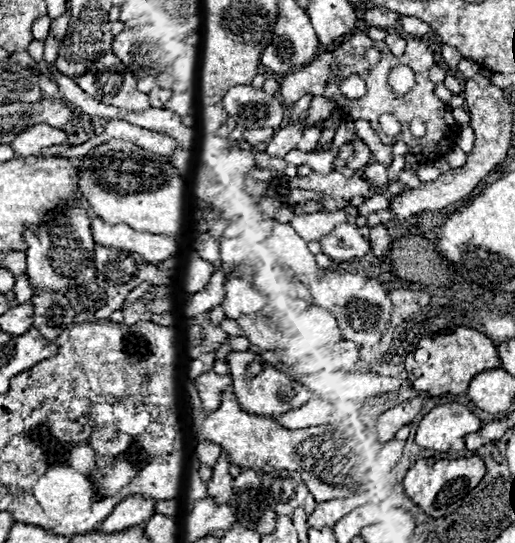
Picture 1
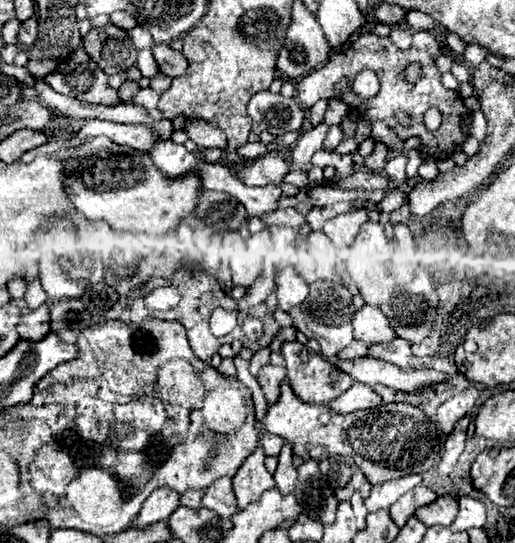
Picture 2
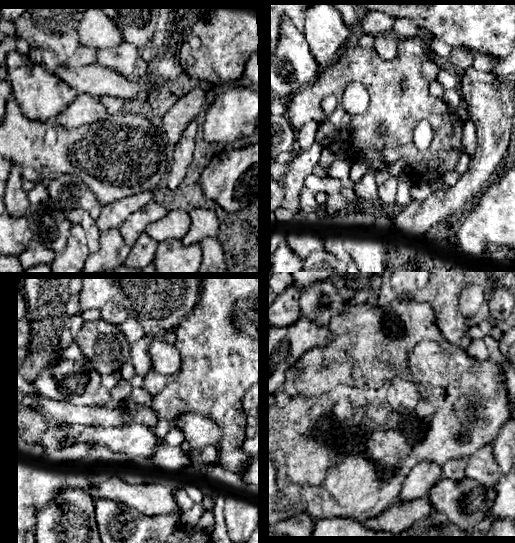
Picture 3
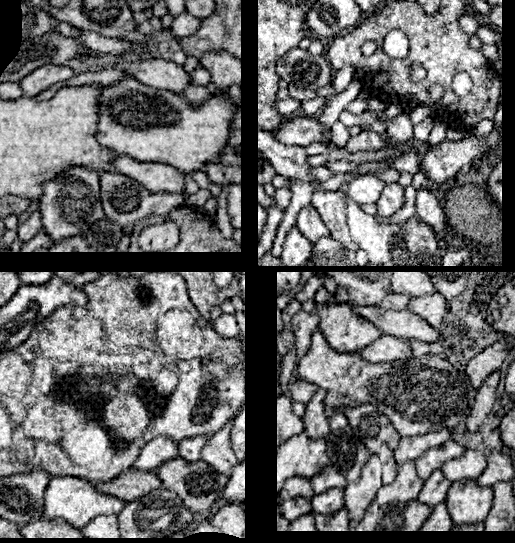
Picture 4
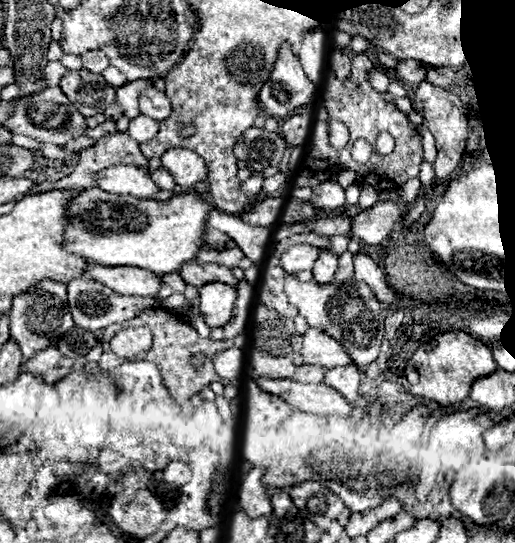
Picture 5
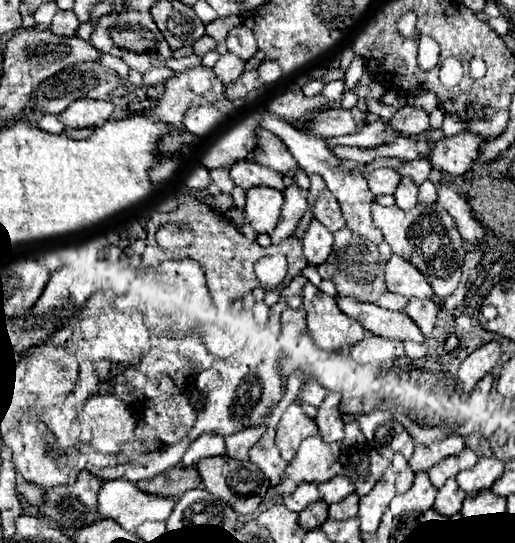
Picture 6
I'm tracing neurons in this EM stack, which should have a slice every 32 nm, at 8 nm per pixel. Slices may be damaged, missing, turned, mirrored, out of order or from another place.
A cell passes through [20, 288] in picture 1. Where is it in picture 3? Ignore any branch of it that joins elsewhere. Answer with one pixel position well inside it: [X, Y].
[283, 278]

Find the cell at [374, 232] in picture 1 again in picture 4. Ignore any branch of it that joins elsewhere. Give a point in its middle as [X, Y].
[428, 209]

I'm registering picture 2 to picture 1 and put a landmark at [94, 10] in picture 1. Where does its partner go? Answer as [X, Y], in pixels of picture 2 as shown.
[60, 10]

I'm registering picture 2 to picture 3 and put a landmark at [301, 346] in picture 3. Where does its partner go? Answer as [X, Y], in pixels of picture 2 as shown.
[51, 359]

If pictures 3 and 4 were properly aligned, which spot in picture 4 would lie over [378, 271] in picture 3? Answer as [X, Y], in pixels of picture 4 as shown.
[385, 261]

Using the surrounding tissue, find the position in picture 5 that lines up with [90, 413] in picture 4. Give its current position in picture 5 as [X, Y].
[95, 511]

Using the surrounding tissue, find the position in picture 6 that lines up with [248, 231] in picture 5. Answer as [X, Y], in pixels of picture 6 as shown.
[300, 138]

